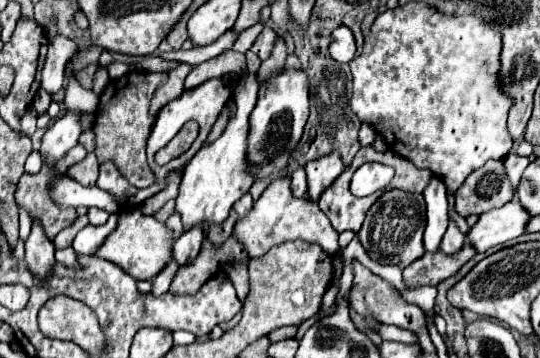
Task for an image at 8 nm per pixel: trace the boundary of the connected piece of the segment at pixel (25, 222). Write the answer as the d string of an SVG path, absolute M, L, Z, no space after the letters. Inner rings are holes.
M19 208L19 232L21 232L21 240L25 240L31 232L31 216L23 208Z

